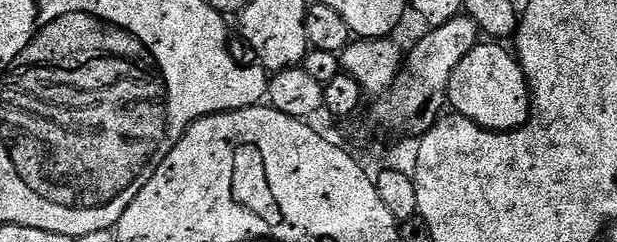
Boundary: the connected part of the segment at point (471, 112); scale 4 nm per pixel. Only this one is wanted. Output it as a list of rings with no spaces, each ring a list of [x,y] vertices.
[[[480,42],[459,62],[450,78],[448,101],[457,117],[489,133],[513,132],[528,123],[532,98],[520,61],[503,43]]]

